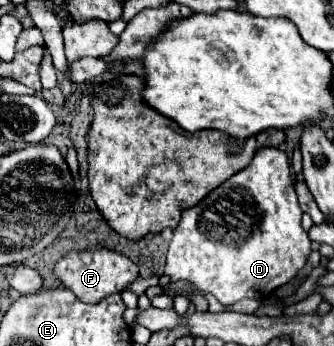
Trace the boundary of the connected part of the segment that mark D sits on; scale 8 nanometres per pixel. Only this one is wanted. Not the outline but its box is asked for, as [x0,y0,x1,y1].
[166,149,310,307]

